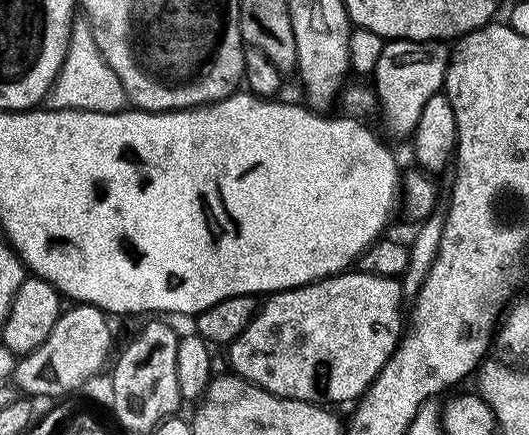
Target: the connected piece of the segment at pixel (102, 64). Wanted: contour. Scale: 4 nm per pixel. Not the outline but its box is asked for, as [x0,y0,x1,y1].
[45,21,127,111]

